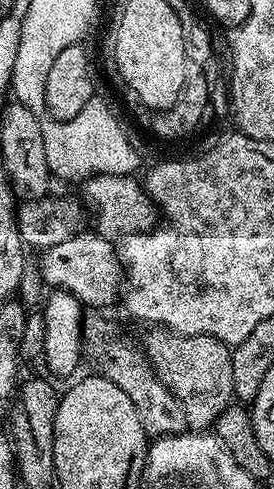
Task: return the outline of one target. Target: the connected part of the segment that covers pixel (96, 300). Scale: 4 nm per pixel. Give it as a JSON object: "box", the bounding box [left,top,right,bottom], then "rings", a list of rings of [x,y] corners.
{"box":[36,229,124,309],"rings":[[[83,229],[68,241],[60,241],[60,245],[52,245],[41,252],[42,260],[36,263],[42,282],[47,288],[67,291],[74,294],[79,301],[90,309],[110,309],[114,302],[119,302],[124,291],[124,268],[115,244],[99,235],[93,229]]]}

